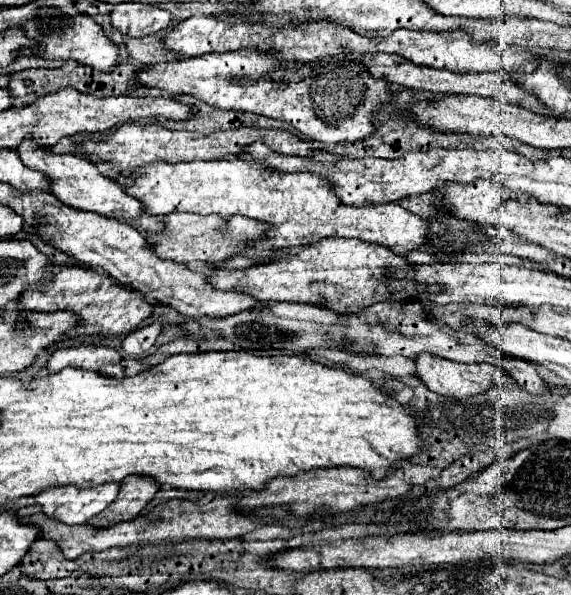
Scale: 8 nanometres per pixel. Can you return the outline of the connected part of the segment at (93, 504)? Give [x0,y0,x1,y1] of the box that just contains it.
[35,483,119,525]

